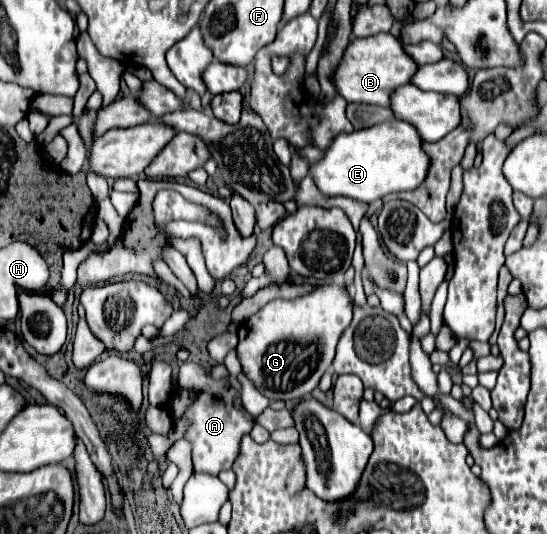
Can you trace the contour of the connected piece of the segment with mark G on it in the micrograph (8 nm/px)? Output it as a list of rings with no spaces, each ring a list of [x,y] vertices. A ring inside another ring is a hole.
[[[321,284],[315,286],[311,292],[297,296],[293,300],[271,300],[259,312],[255,312],[249,320],[239,326],[239,346],[237,356],[241,360],[243,372],[253,380],[257,390],[267,396],[269,400],[297,400],[313,392],[319,384],[325,370],[331,366],[335,356],[335,346],[339,336],[351,324],[353,316],[353,298],[349,296],[347,288],[341,284]]]

